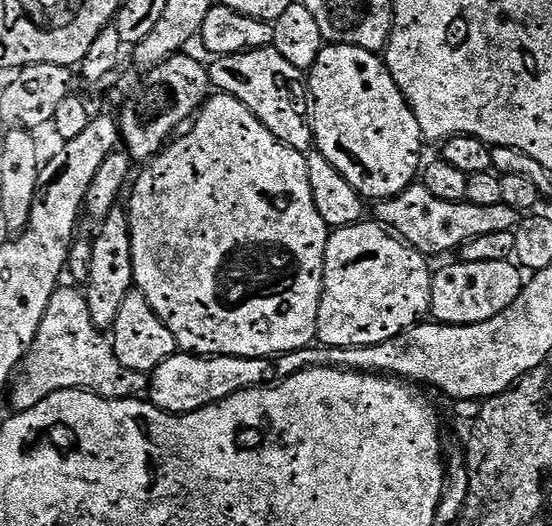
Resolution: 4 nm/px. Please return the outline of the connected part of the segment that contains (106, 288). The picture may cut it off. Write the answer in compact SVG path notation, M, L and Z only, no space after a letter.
M120 205L113 207L99 224L100 232L92 239L93 261L86 284L86 296L93 323L103 333L111 332L112 326L118 321L122 301L126 301L126 297L134 290L136 277L130 215L122 208Z

